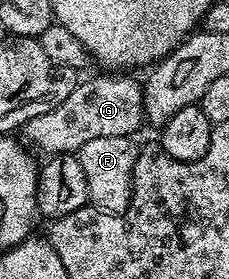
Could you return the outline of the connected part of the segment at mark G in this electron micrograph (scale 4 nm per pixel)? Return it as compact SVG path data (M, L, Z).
M129 75L105 76L109 77L78 80L67 99L57 101L49 107L54 109L49 109L46 113L35 114L21 129L20 136L24 144L34 150L37 148L44 155L76 154L83 143L88 143L91 139L108 139L111 135L132 138L133 132L145 121L142 82L132 81Z

